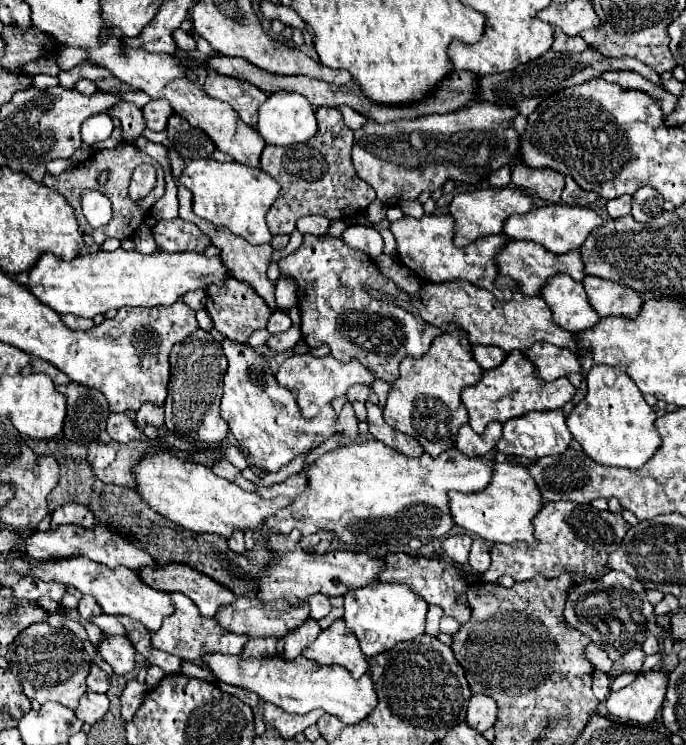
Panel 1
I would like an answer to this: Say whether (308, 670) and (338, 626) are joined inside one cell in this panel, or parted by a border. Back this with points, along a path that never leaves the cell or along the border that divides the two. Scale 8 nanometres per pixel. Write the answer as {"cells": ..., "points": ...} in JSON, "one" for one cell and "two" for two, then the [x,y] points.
{"cells":"two","points":[[302,655],[306,659],[315,661],[318,665],[342,665],[352,674],[354,679],[360,679],[360,677],[369,672]]}

